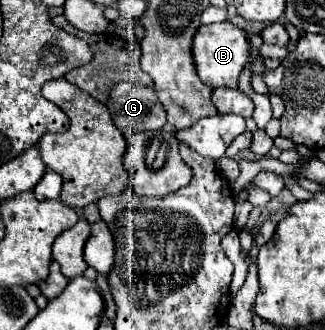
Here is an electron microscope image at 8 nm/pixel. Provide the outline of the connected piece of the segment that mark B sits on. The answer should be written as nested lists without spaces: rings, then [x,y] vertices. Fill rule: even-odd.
[[[216,22],[216,24],[200,24],[200,30],[196,30],[196,38],[192,38],[192,58],[196,66],[198,78],[210,86],[226,86],[226,88],[238,88],[238,76],[244,70],[248,62],[248,42],[244,30],[230,22]]]

